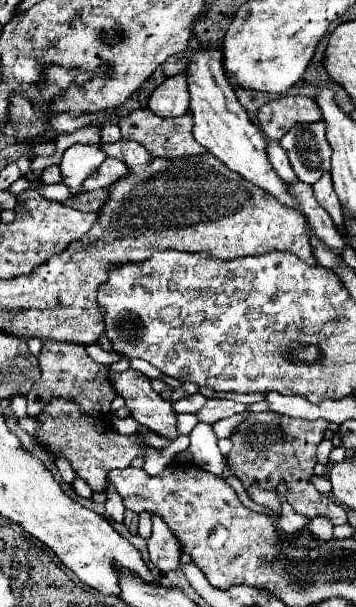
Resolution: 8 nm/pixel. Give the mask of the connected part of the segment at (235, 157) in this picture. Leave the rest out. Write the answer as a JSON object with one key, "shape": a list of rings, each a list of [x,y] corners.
{"shape":[[[207,47],[201,51],[193,51],[187,63],[187,83],[191,93],[191,115],[193,115],[193,137],[199,145],[203,145],[209,153],[219,157],[231,171],[239,173],[245,181],[263,189],[271,197],[275,197],[281,205],[291,209],[301,209],[297,199],[289,193],[287,185],[279,179],[275,169],[267,159],[267,139],[263,133],[251,123],[245,109],[239,105],[235,97],[235,89],[227,81],[223,73],[223,55],[217,47]]]}

